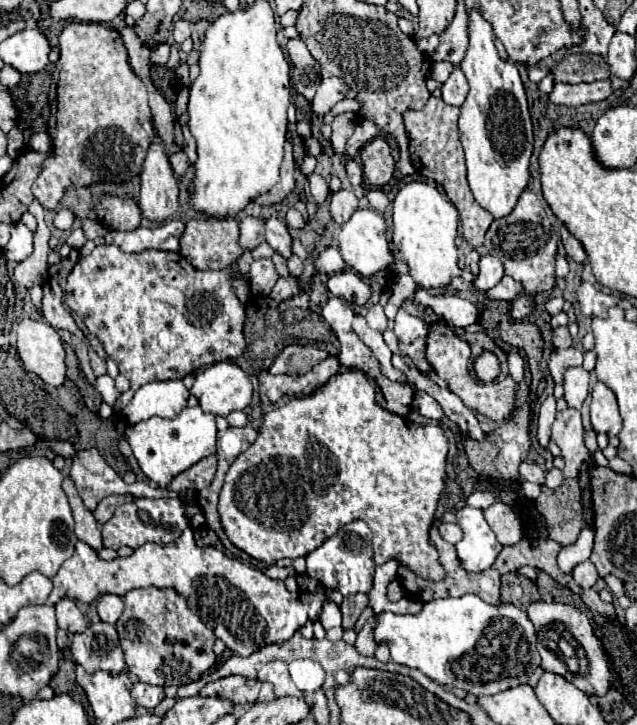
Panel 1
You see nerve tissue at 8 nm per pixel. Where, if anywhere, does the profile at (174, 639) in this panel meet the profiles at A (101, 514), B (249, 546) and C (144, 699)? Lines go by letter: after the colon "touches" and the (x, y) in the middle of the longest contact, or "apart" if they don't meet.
A: apart
B: apart
C: touches (150, 684)

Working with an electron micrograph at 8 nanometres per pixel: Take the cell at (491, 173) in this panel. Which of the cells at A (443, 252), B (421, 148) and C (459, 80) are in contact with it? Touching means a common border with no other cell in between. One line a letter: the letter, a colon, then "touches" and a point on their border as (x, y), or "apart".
A: apart
B: touches (466, 169)
C: touches (467, 82)

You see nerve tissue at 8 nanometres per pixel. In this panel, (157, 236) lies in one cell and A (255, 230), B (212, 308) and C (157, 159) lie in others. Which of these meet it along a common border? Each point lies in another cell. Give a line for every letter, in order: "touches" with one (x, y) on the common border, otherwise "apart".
A: apart
B: touches (141, 251)
C: touches (165, 221)

